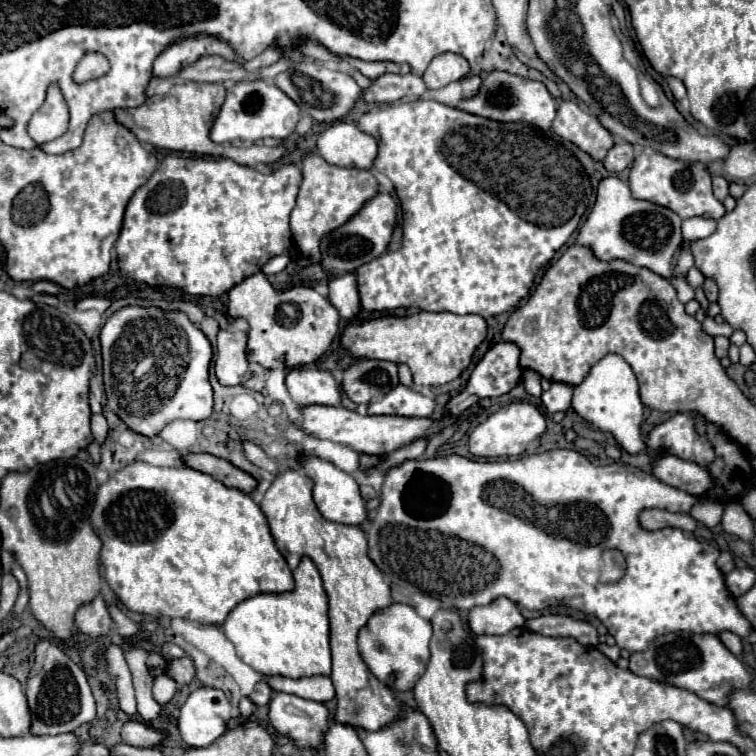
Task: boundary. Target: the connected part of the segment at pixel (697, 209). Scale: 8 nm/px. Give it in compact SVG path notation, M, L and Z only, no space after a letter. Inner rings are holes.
M640 153L634 159L634 165L630 169L630 191L634 199L646 199L668 207L676 211L682 219L690 219L696 215L710 215L712 219L720 219L726 213L722 201L718 201L712 193L712 179L706 169L696 163L674 161L662 153Z

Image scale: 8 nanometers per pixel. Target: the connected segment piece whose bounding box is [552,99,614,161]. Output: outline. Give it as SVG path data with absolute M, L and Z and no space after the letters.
M562 99L552 121L552 131L566 141L572 141L582 151L592 155L592 159L602 161L608 149L614 145L612 133L598 121L596 115L582 109L570 99Z

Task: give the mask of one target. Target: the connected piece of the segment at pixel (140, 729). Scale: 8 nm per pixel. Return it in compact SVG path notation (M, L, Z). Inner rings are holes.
M128 721L122 727L122 741L132 747L154 747L164 739L164 733L144 725L142 721Z

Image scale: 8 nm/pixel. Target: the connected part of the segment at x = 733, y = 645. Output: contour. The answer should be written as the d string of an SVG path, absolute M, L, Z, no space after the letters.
M724 631L722 635L718 635L720 641L734 653L734 655L740 655L742 653L742 639L730 631Z

